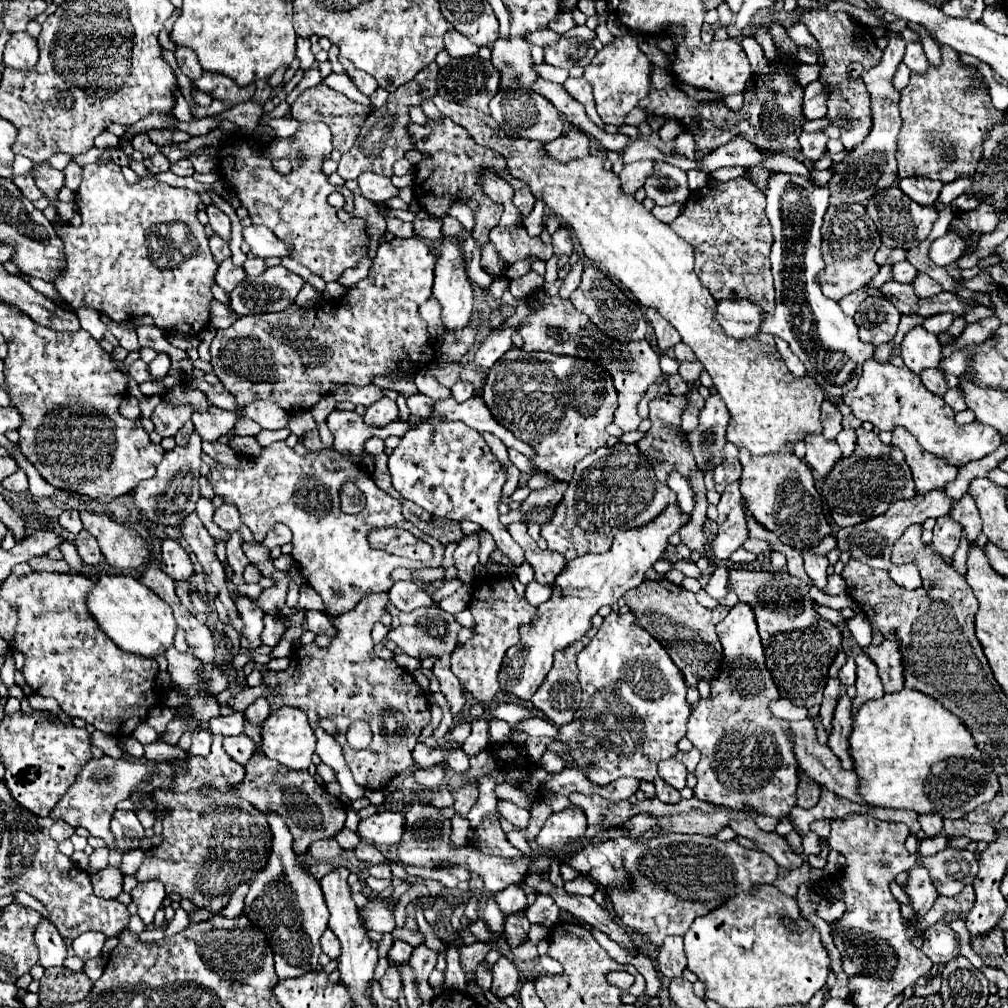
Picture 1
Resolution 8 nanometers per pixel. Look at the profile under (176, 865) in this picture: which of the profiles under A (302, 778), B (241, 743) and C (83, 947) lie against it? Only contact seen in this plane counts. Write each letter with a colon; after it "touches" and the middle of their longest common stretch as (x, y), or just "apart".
A: touches (244, 797)
B: touches (228, 755)
C: apart

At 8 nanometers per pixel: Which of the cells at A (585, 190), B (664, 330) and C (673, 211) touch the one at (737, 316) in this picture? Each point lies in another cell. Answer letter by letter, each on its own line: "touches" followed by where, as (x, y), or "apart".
A: touches (723, 328)
B: apart
C: apart

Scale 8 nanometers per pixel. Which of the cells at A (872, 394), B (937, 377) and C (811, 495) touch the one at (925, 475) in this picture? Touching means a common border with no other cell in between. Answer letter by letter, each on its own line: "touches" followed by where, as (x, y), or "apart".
A: touches (925, 449)
B: apart
C: apart

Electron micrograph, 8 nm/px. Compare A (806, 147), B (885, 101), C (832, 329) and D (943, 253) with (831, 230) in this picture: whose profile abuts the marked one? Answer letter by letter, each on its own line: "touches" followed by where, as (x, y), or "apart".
A: apart
B: touches (848, 203)
C: touches (823, 260)
D: apart

